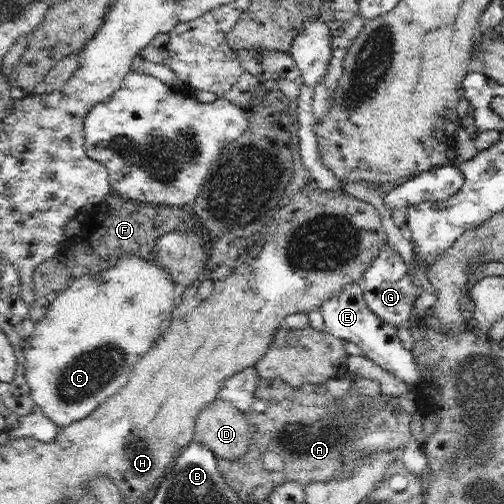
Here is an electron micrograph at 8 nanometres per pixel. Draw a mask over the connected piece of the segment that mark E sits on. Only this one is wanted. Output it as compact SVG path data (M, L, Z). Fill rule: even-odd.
M358 282L346 284L342 292L332 299L326 300L319 308L325 323L325 332L343 342L354 342L360 349L360 354L373 360L388 373L400 377L412 389L418 389L422 378L422 371L418 369L415 358L404 345L397 334L397 329L386 323L368 309L364 289Z

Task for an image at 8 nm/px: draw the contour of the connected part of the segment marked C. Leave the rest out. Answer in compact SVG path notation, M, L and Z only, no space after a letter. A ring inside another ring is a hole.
M132 253L122 254L116 261L114 266L109 269L103 270L98 273L86 273L82 278L73 280L68 287L57 294L56 299L50 304L48 313L43 320L35 323L35 330L30 336L30 339L25 343L23 348L23 355L25 364L25 380L28 382L30 389L30 396L36 407L42 413L44 413L54 424L57 424L60 428L66 427L76 420L82 420L86 416L90 416L93 410L96 410L106 398L116 394L122 389L126 382L118 382L118 378L122 378L126 374L126 379L130 372L134 369L134 366L150 348L153 348L152 344L155 344L154 340L158 339L164 330L165 324L171 320L171 315L182 300L181 292L174 284L172 275L162 267L162 265L156 262L147 261Z

